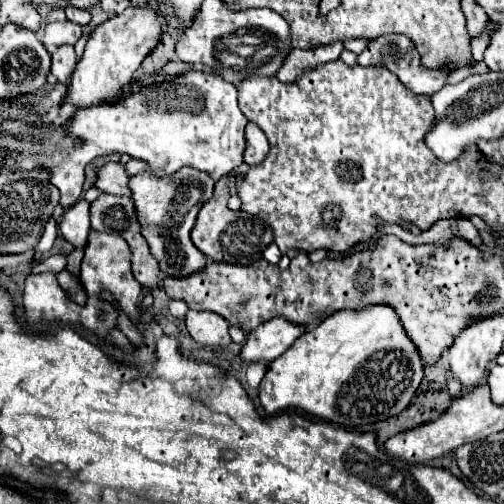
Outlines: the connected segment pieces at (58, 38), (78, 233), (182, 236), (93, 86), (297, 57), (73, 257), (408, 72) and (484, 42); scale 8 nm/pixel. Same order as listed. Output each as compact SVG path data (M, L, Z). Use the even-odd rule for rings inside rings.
M60 21L60 23L50 23L46 25L46 37L44 45L46 47L60 47L64 43L74 45L82 35L82 27L72 21Z
M78 201L64 211L60 221L60 233L74 247L84 247L90 233L90 205L88 201Z
M184 167L182 171L170 175L170 179L154 179L154 175L144 173L128 181L132 191L134 209L140 221L140 233L148 241L152 255L160 263L160 271L168 277L190 277L206 267L206 255L202 255L190 241L190 231L194 227L196 215L202 205L210 199L214 181L206 173Z
M150 5L126 7L116 17L100 23L88 37L86 51L74 69L66 99L74 107L88 107L90 103L104 103L110 99L118 99L124 87L130 83L132 73L160 43L164 25L166 25L164 15L160 15L160 11Z
M332 41L324 47L316 47L314 51L302 51L302 49L292 49L288 53L288 57L284 59L282 63L282 71L276 73L276 77L282 81L282 83L292 83L296 81L306 69L312 69L316 65L322 65L322 63L328 63L328 61L334 61L340 57L344 45L340 41Z
M74 249L68 257L66 257L66 269L72 273L72 275L80 275L80 261L82 261L82 249Z
M382 35L382 37L376 37L368 43L366 51L362 51L358 55L358 63L360 65L380 65L380 67L386 67L388 71L392 71L400 83L404 87L408 87L410 91L418 93L418 95L432 95L434 91L440 91L442 85L446 83L446 77L450 75L450 71L430 71L426 67L422 67L420 63L420 55L418 51L414 51L414 45L410 43L408 37L404 35Z
M488 23L486 29L478 37L472 37L472 43L470 45L472 45L472 55L474 55L476 62L482 61L484 51L490 45L490 33L492 33L492 29L494 29L494 23Z

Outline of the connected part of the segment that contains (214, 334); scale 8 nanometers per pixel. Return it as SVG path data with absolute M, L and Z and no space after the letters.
M188 311L184 317L186 329L194 341L208 347L228 347L232 343L228 335L230 323L210 311Z

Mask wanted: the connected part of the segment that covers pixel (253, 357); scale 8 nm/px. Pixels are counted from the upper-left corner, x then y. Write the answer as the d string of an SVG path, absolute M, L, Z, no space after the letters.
M274 317L254 331L248 333L246 345L242 349L242 359L246 361L274 361L280 357L300 335L304 333L302 325L290 323L284 317Z

